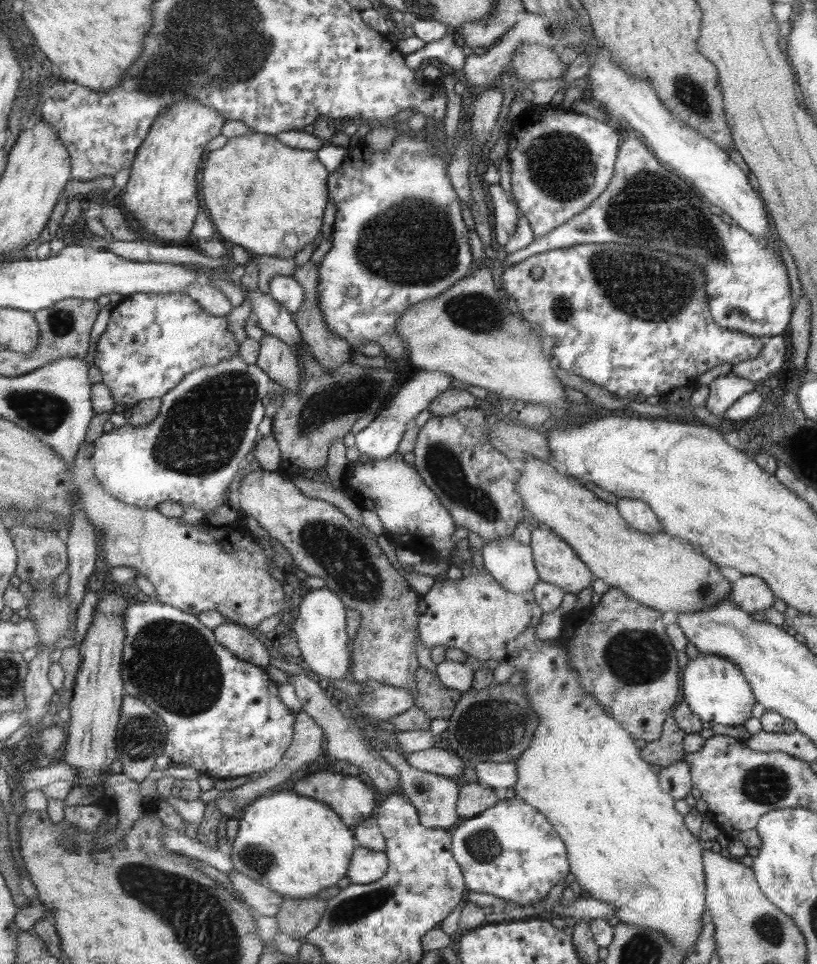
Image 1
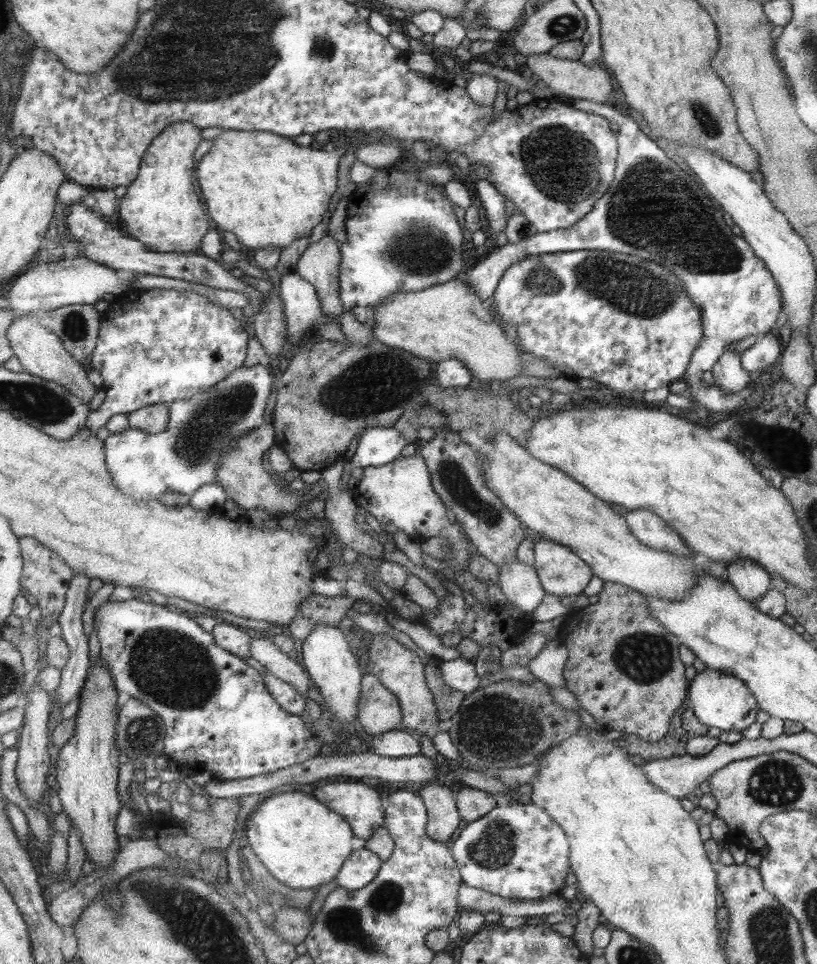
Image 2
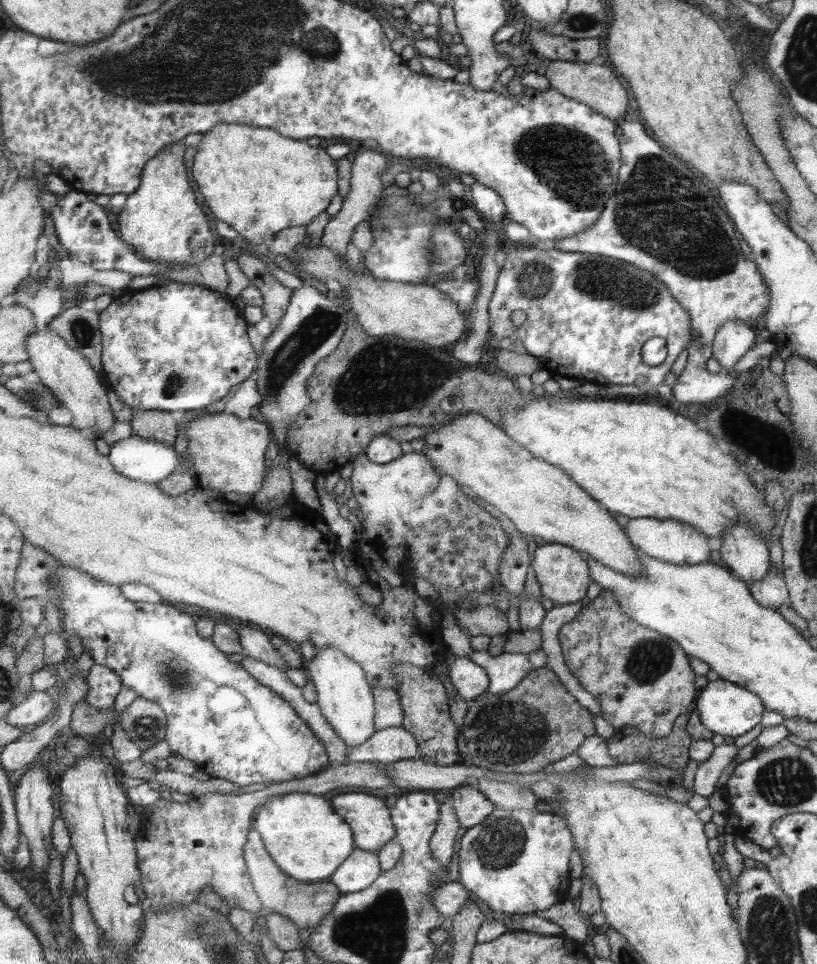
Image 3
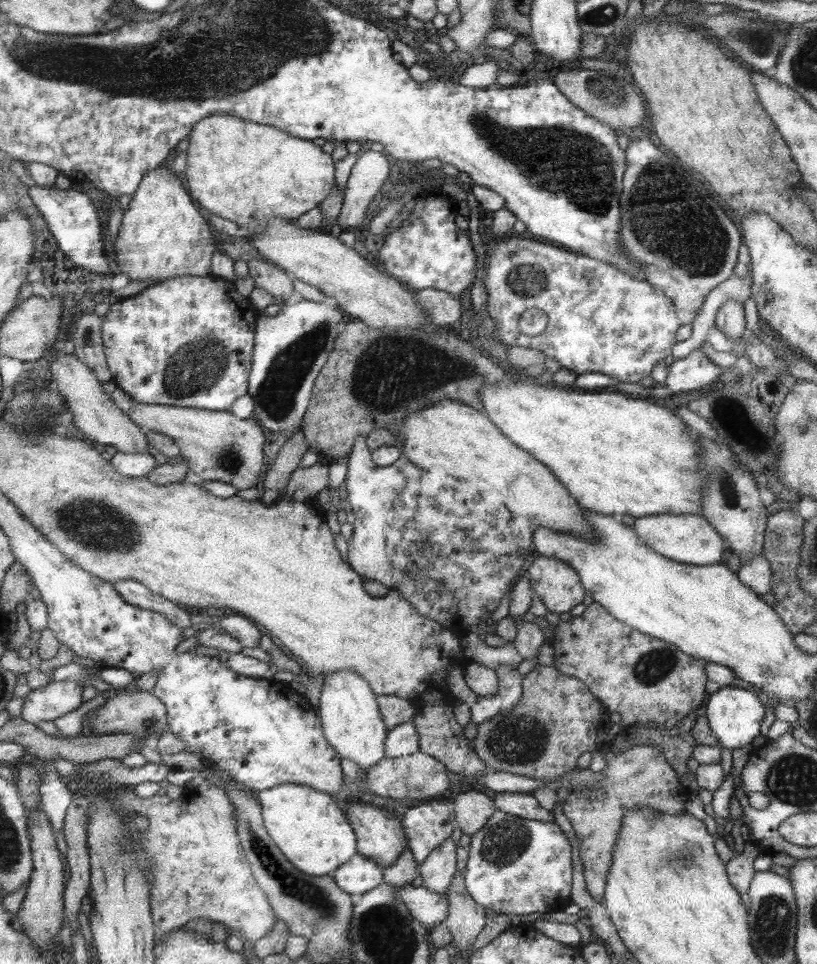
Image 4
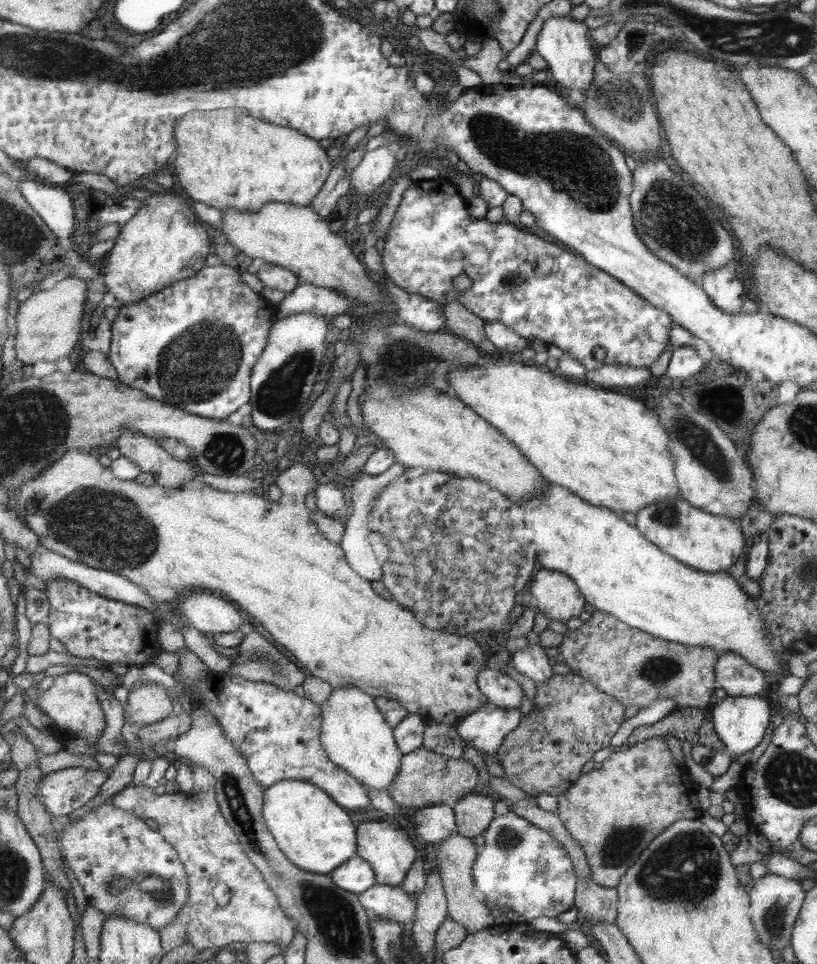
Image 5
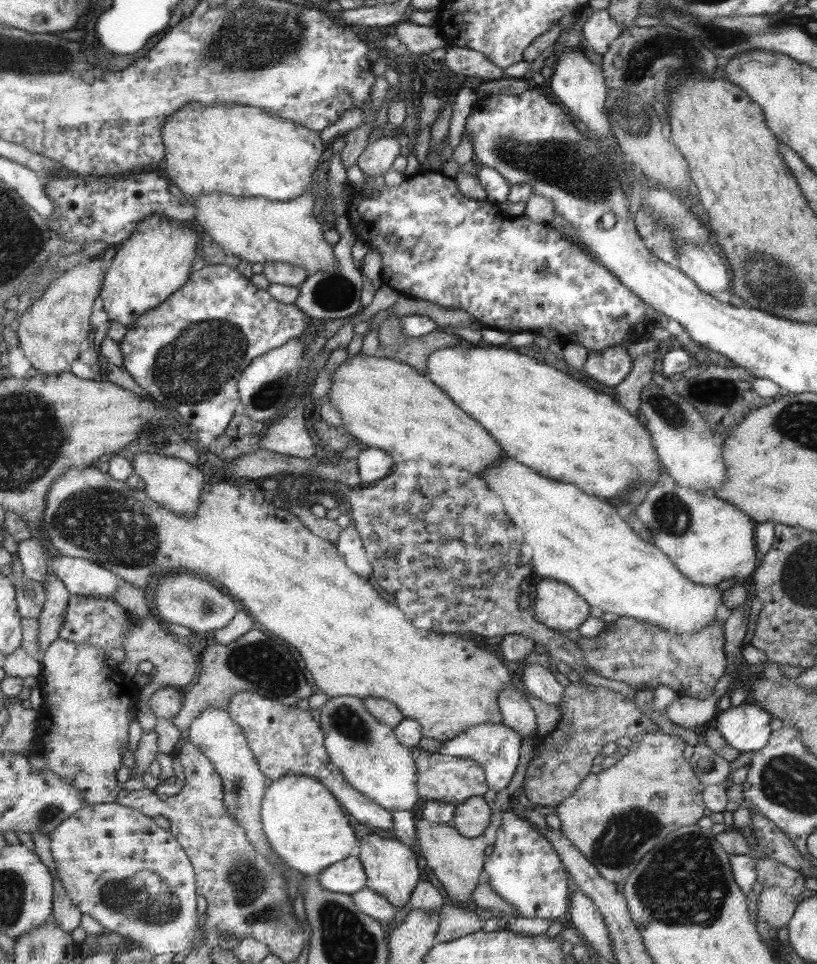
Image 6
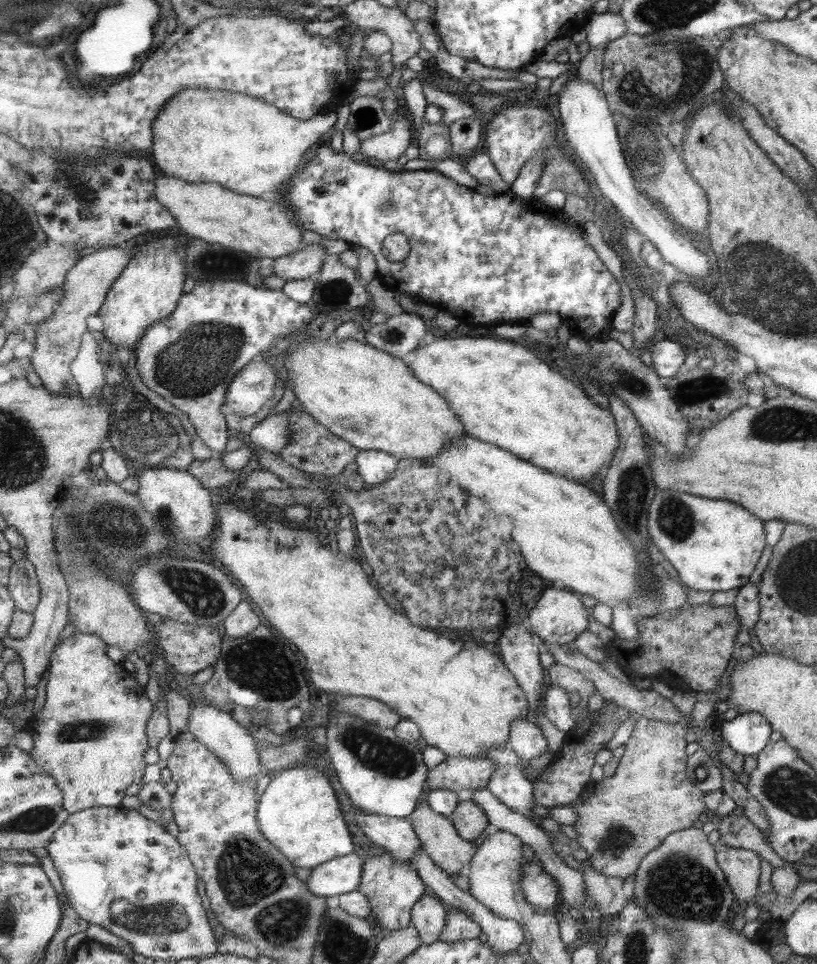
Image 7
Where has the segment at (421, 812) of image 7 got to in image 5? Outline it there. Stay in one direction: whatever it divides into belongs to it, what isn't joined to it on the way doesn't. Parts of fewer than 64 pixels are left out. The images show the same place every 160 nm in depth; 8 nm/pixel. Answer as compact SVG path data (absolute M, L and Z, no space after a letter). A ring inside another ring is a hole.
M451 833L445 840L433 844L433 848L426 851L427 861L434 861L441 875L441 882L446 895L446 916L453 922L462 924L467 935L479 932L491 926L491 916L487 908L473 896L473 862L477 857L477 850L470 838L459 833Z

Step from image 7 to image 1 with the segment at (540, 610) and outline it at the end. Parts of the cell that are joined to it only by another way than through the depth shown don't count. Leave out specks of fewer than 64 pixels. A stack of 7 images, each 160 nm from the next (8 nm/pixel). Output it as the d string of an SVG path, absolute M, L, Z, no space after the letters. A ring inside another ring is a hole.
M537 525L530 536L529 545L539 579L571 594L577 594L589 586L592 572L568 543L547 526Z

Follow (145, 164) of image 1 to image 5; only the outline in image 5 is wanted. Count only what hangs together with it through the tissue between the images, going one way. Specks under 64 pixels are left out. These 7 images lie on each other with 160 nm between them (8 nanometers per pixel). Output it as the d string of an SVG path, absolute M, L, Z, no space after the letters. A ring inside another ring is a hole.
M154 188L154 193L142 200L141 208L122 226L102 270L107 290L121 302L121 306L143 301L174 282L193 277L205 264L209 255L209 240L199 222L195 222L191 209L179 194Z

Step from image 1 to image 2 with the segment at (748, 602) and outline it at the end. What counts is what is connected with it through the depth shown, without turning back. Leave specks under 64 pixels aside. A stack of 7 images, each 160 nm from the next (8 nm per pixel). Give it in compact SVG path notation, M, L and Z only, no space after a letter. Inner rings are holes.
M745 559L729 563L726 568L727 581L743 599L749 600L751 605L754 606L769 590L769 574L763 567L759 567L759 563Z

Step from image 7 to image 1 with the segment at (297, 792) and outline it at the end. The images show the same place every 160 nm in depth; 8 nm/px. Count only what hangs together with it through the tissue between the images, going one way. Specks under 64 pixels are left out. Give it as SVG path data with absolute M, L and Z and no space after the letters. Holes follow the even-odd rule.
M281 790L271 796L257 797L239 813L235 839L228 843L225 851L239 874L254 880L282 898L313 897L319 890L333 886L337 880L345 876L345 870L350 866L350 858L356 849L356 838L353 838L351 830L345 828L345 824L337 815L326 803L295 796L291 790Z

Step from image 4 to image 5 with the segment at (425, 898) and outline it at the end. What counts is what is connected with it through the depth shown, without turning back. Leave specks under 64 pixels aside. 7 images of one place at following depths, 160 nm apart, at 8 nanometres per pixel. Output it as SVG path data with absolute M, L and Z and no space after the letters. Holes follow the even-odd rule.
M375 883L358 894L358 901L371 919L381 917L400 925L409 925L414 920L416 902L398 886Z

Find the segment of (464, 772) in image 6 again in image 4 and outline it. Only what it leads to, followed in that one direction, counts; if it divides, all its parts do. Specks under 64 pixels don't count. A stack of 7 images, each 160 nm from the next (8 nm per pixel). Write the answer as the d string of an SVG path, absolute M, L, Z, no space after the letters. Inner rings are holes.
M417 751L397 758L383 757L375 766L365 768L365 776L360 784L364 786L364 790L371 794L375 792L377 796L427 801L434 799L435 796L439 796L446 788L449 788L449 780L445 771L445 767L438 760Z

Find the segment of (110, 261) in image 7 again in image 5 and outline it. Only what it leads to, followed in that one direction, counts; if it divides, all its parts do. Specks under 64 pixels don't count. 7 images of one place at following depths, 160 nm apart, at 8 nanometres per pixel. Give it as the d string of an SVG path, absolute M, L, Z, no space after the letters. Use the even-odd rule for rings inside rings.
M67 276L60 280L52 289L39 291L19 306L16 322L17 336L14 350L18 360L23 364L37 364L39 361L56 363L60 358L68 357L75 344L81 338L81 316L83 316L83 304L87 300L87 284L79 278Z

